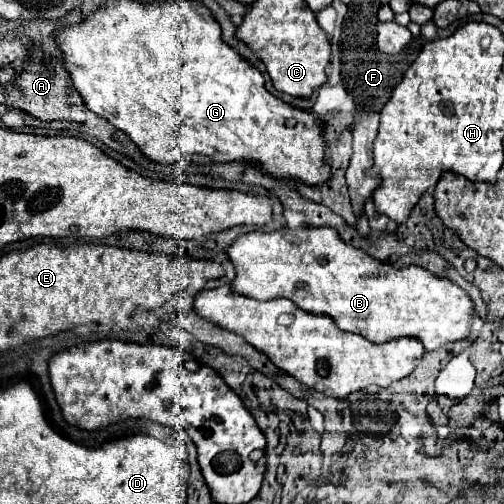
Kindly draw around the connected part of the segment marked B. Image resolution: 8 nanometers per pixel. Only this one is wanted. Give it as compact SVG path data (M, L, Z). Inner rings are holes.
M307 227L307 229L279 229L273 233L253 231L241 235L229 249L227 257L237 269L237 277L231 283L233 291L253 297L257 301L269 301L277 297L291 299L297 307L309 313L325 313L333 317L339 329L359 333L373 343L383 343L395 337L419 337L427 351L435 351L443 345L467 339L477 323L475 303L465 289L445 277L435 277L427 269L407 265L395 269L391 263L381 263L369 257L365 251L341 241L339 233L331 227Z

